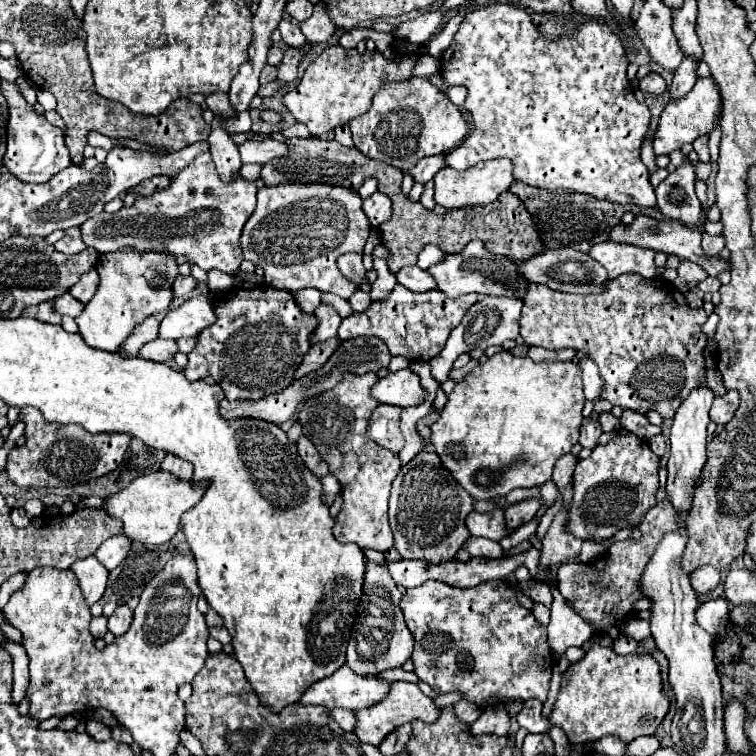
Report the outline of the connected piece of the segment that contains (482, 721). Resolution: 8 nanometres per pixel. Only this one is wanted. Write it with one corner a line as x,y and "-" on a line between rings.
497,703
493,707
487,707
483,711
483,715
471,725
471,731
475,735
491,733
491,735
505,737
509,733
509,713
507,713
507,709
501,703

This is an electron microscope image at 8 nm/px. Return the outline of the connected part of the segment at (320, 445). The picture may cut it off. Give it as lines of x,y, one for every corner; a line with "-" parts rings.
375,373
345,375
333,389
303,401
297,413
297,421
301,421
305,437
317,447
329,465
329,473
337,477
341,485
343,507
335,517
335,539
341,543
357,543
359,547
369,547
383,553
393,547
393,535
387,519
387,499
401,463
395,453
379,447
367,437
371,413
379,405
369,395
375,381

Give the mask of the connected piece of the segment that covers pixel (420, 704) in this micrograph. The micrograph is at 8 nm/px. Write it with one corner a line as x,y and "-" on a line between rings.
395,681
393,691
389,691
387,699
383,699
377,707
369,707
367,711
357,711
357,737
363,743
379,747
381,741
397,727
413,721
423,721
423,723
435,723
441,715
441,707
435,705
435,699
427,697
421,693
421,689
415,683
405,683
405,681

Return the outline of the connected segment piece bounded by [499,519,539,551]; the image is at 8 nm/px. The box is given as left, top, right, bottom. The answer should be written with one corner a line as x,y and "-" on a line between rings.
531,519
529,523
525,523
525,525
521,525
519,529
515,529
515,533
513,535
509,535
509,537
505,537
505,539
501,539
499,541
499,545
507,551
507,549
511,549
511,547
515,547
515,545
519,545
521,541
527,541
529,537
533,537
535,533
537,533
537,519

